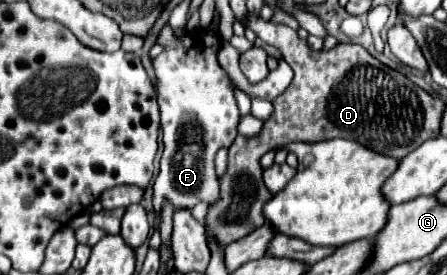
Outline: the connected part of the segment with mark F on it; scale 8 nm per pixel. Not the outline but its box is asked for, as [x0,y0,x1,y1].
[149,26,240,249]

